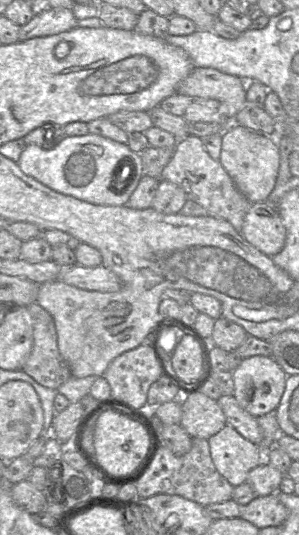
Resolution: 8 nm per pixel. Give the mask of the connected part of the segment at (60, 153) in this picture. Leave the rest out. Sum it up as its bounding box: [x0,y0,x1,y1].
[17,133,144,206]

